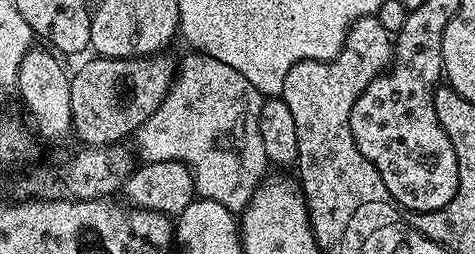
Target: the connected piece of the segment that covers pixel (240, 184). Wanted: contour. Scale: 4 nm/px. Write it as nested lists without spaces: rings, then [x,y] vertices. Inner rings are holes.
[[[190,52],[178,64],[174,81],[159,109],[134,132],[136,154],[146,163],[178,160],[187,164],[193,175],[194,192],[200,198],[218,201],[234,215],[240,214],[260,187],[269,167],[259,130],[259,112],[264,100],[255,85],[231,65],[200,52]]]

